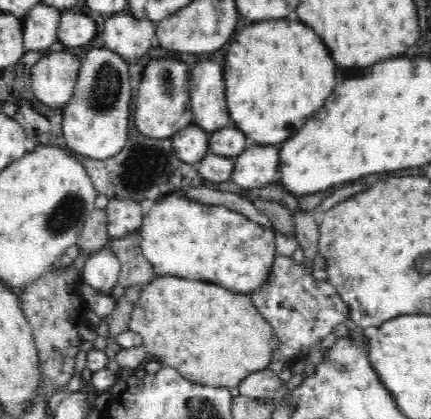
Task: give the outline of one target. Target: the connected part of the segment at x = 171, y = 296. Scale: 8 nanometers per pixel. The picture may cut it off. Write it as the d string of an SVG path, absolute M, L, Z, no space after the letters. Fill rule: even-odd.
M157 276L156 279L141 289L140 297L134 305L130 316L130 330L142 336L142 345L147 351L148 359L152 358L164 365L174 367L184 378L192 382L229 389L238 386L239 382L251 372L268 368L267 366L271 362L271 352L280 344L278 337L272 331L272 327L262 318L249 294L236 293L214 283L205 283L204 281L181 278L180 276Z

